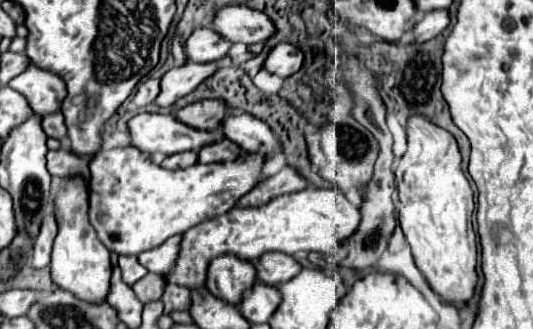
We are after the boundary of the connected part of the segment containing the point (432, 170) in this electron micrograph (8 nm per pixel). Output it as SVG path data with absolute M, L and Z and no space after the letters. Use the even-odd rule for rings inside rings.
M427 116L407 118L407 152L401 156L395 178L399 190L399 224L411 246L417 268L429 286L447 302L467 302L477 282L471 214L475 208L473 190L461 170L457 140L445 128L431 124Z

